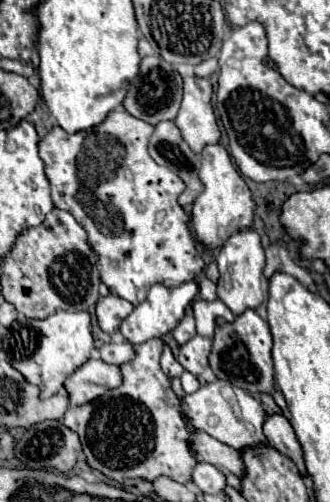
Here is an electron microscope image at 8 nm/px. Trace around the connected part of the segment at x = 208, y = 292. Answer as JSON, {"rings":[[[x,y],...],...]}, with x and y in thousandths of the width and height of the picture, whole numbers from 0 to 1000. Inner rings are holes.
{"rings":[[[609,552],[609,560],[603,560],[603,592],[609,592],[615,600],[652,600],[652,596],[658,596],[652,564],[633,560],[627,552]]]}

